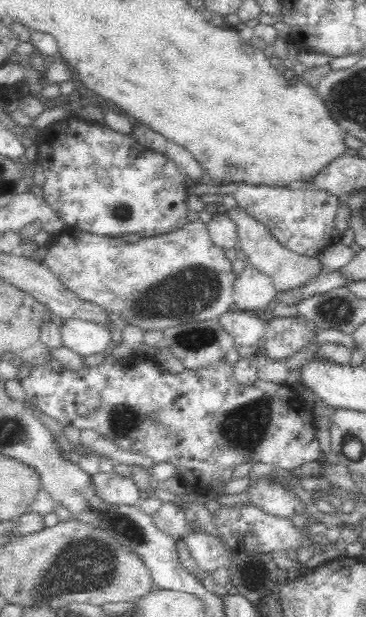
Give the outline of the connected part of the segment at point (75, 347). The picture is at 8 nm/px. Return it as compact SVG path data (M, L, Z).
M66 319L60 329L64 346L81 356L105 352L113 346L111 328L91 321Z

